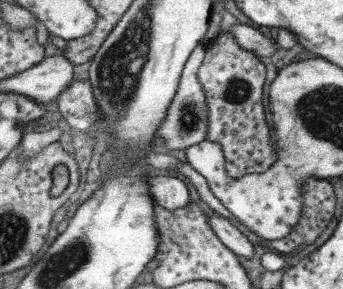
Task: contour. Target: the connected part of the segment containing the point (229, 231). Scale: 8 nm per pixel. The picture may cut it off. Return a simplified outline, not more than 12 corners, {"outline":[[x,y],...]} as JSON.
{"outline":[[217,212],[208,213],[213,233],[237,256],[250,257],[251,236]]}

